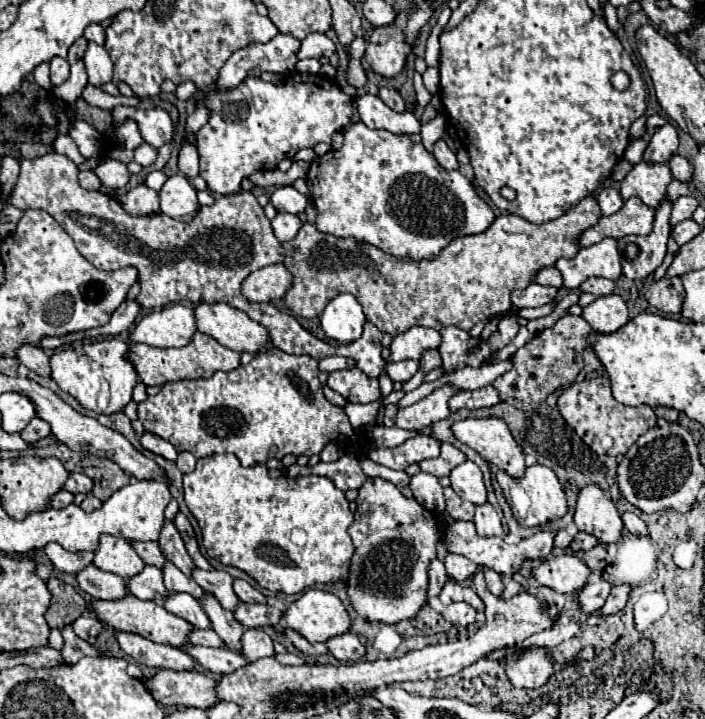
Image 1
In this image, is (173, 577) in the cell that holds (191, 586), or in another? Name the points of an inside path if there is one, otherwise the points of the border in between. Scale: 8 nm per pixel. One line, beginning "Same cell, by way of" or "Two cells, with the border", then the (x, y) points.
Same cell, by way of (182, 583)

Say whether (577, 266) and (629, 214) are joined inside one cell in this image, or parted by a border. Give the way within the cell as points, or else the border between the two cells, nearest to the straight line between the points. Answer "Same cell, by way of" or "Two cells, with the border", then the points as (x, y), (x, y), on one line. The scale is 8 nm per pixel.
Two cells, with the border (581, 248), (590, 247), (590, 245), (595, 245), (596, 243), (599, 243), (600, 241), (603, 241), (605, 238), (608, 237), (617, 240)

